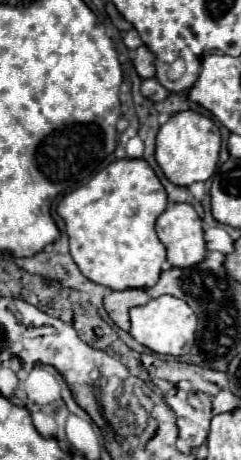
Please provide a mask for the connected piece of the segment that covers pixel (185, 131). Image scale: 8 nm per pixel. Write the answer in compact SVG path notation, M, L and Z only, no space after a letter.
M187 109L175 113L159 129L155 159L171 183L189 187L195 181L207 181L215 173L219 161L219 149L221 149L221 133L217 125L199 111Z

